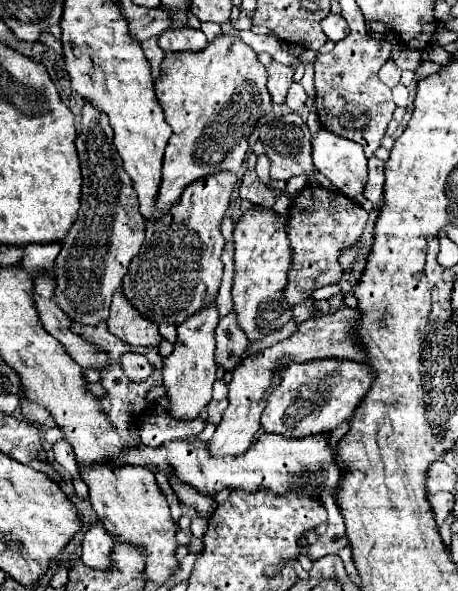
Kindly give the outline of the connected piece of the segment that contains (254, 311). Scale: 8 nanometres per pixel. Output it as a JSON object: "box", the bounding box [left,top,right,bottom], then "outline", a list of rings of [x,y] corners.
{"box":[232,204,294,342],"outline":[[[256,204],[242,212],[240,220],[234,226],[236,276],[232,286],[232,298],[240,328],[248,334],[250,342],[260,340],[262,336],[284,326],[292,318],[292,306],[286,302],[284,296],[294,256],[286,226],[288,214],[280,214],[274,208],[264,208]]]}

